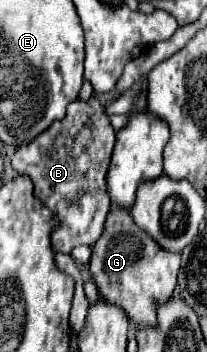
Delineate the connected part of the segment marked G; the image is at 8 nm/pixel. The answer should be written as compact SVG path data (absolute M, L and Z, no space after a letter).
M118 205L110 207L104 233L98 239L98 243L92 247L90 275L92 275L92 279L98 287L100 297L106 303L122 307L126 311L132 329L140 329L140 327L146 327L146 325L158 327L158 313L156 313L158 305L164 305L166 301L170 301L170 297L176 289L178 269L180 269L180 253L164 251L152 237L148 237L148 233L144 233L142 229L138 229L138 225L134 225L134 221L132 221L132 217L126 209L120 209Z

